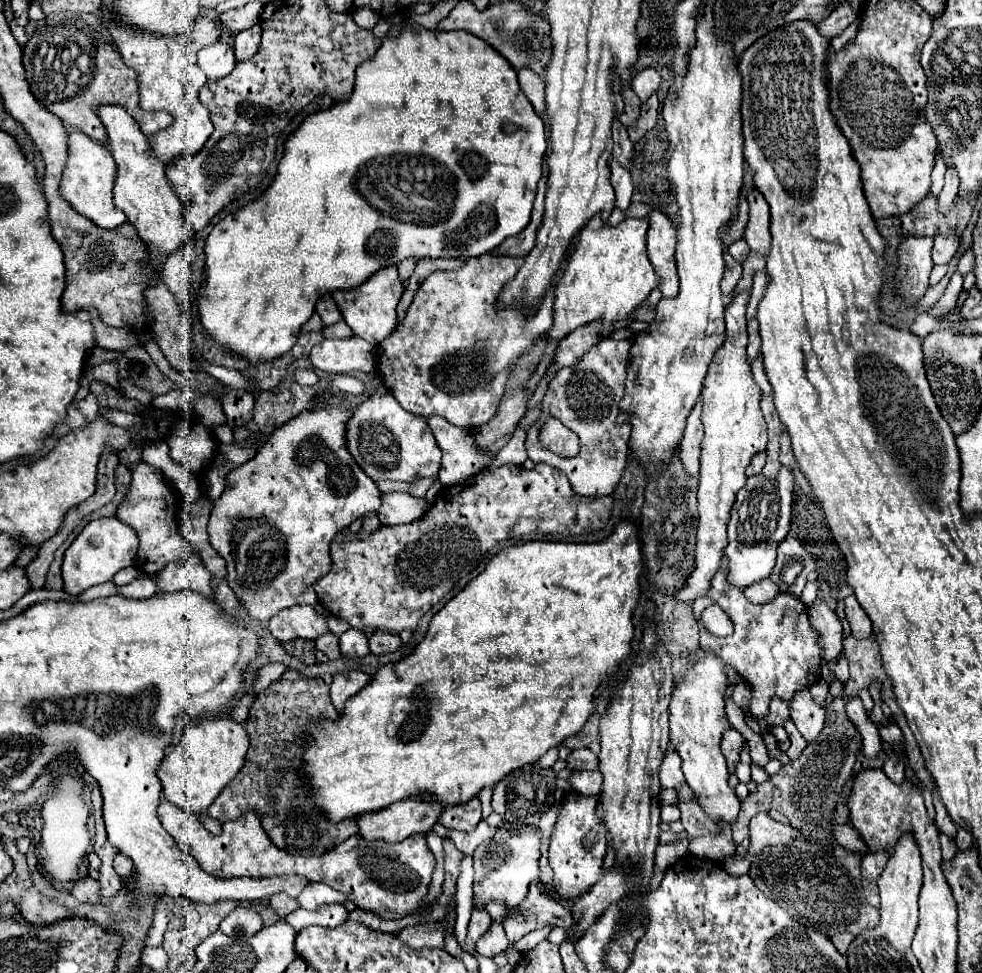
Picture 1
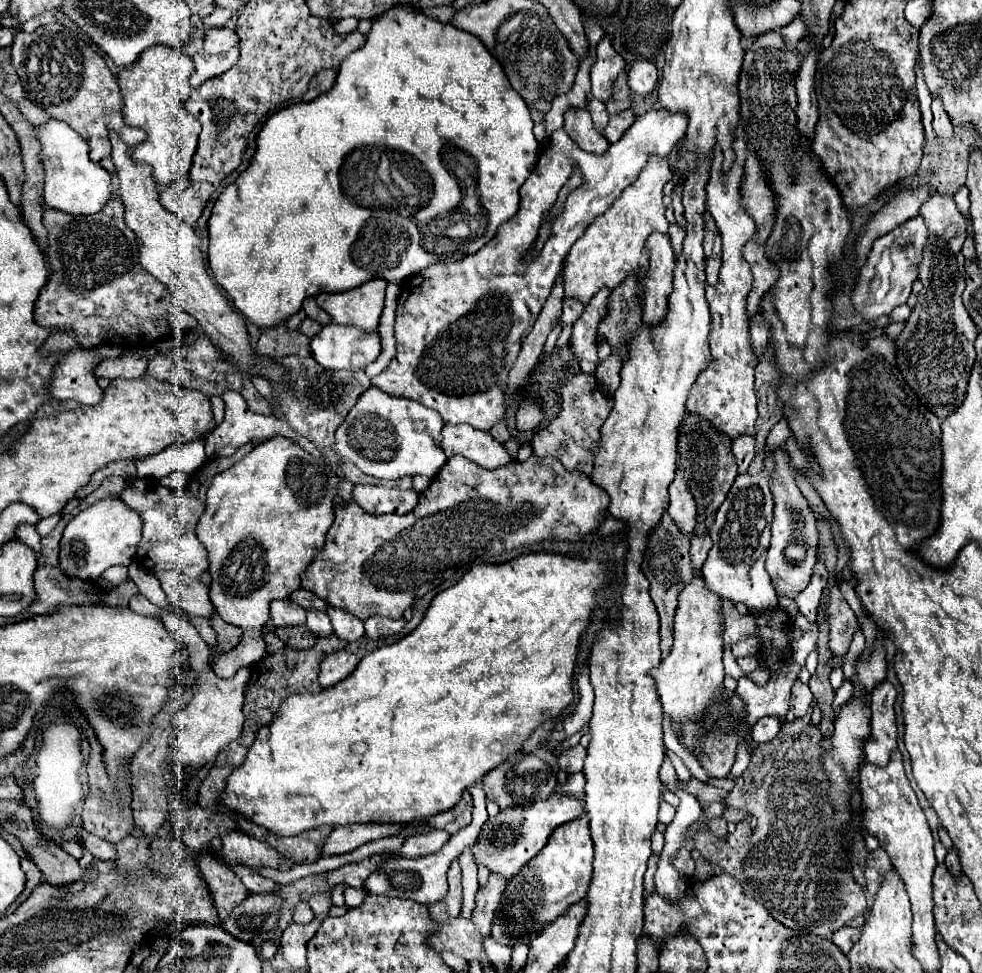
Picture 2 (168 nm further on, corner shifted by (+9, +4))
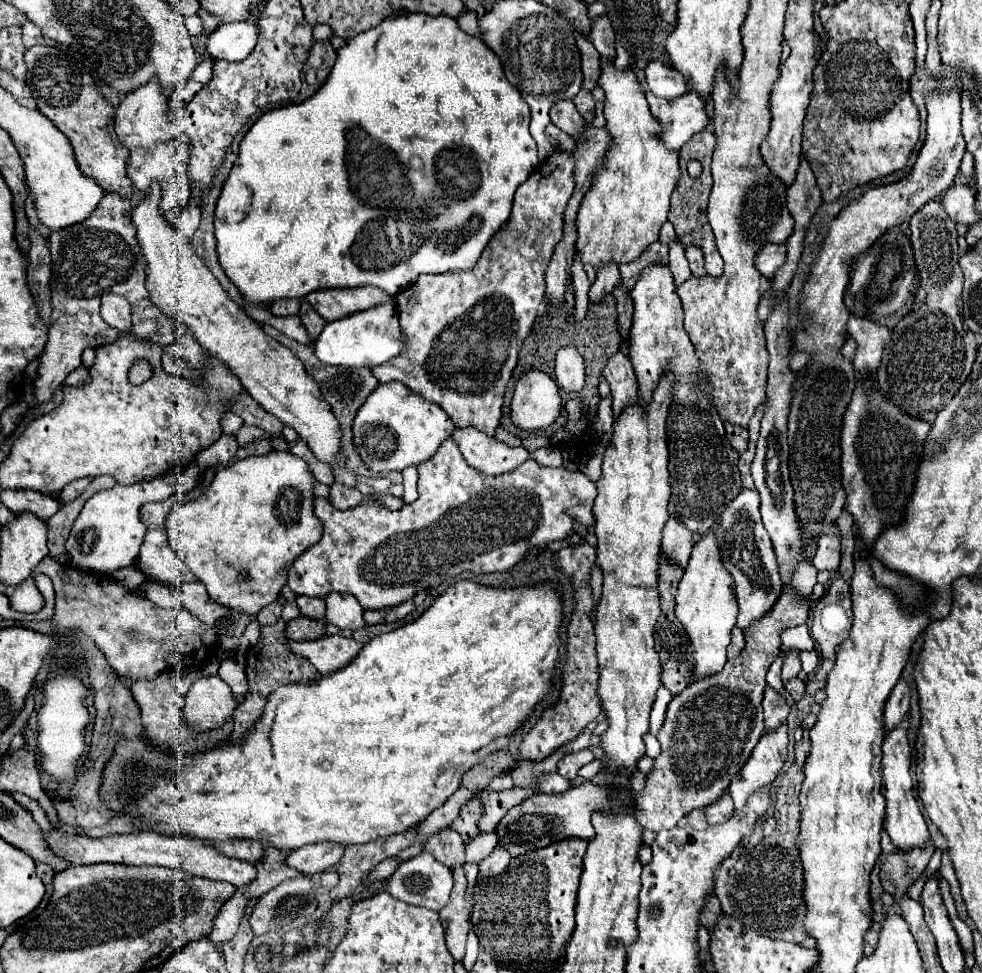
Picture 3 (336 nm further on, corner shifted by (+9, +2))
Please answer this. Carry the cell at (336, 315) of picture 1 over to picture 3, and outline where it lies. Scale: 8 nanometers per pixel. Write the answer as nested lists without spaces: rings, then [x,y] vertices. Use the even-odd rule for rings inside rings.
[[[302,301],[302,307],[300,307],[300,313],[298,315],[300,315],[300,319],[302,319],[302,323],[304,323],[306,331],[308,331],[308,337],[312,339],[310,345],[314,345],[314,341],[318,339],[318,333],[326,325],[326,321],[312,309],[312,305],[308,305],[308,301]]]

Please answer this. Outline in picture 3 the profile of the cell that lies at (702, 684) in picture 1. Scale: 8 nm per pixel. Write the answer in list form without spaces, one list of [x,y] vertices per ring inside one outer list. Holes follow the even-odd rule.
[[[712,527],[692,549],[690,563],[680,579],[676,593],[676,617],[682,621],[694,649],[694,677],[720,673],[726,663],[726,647],[730,643],[730,629],[736,625],[738,603],[734,597],[732,575],[724,569],[720,559],[720,545],[716,527]]]

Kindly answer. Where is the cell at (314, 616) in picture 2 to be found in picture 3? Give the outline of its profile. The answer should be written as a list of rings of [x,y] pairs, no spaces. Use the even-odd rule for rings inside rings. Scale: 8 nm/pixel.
[[[298,595],[298,597],[296,597],[296,603],[298,603],[302,615],[314,617],[314,619],[324,619],[324,599]]]

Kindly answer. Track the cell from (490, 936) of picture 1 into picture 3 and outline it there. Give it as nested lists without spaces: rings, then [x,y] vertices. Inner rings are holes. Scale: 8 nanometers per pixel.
[[[496,845],[494,851],[480,863],[480,875],[482,877],[498,875],[508,867],[508,863],[510,863],[510,853],[502,845]]]

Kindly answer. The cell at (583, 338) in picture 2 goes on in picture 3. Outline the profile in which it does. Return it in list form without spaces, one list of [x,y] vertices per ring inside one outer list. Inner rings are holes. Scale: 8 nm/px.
[[[600,265],[600,269],[596,269],[596,281],[590,287],[590,299],[594,303],[600,301],[600,297],[604,297],[606,293],[610,293],[620,281],[620,273],[618,273],[618,265]]]

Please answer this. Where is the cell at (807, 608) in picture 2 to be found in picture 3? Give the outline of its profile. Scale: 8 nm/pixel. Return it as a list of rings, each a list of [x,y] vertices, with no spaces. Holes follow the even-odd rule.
[[[840,533],[820,537],[818,551],[814,555],[814,565],[818,569],[838,569],[838,565],[840,565]]]

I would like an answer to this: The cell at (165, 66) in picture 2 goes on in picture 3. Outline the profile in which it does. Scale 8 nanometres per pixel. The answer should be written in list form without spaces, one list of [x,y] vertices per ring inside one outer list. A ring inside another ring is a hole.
[[[156,79],[148,81],[126,95],[114,117],[114,131],[124,147],[130,151],[128,159],[128,177],[140,193],[150,191],[150,183],[158,181],[162,187],[160,211],[166,213],[170,209],[182,209],[190,199],[190,181],[188,181],[188,159],[190,159],[190,139],[186,133],[180,133],[176,125],[168,119],[168,97]]]

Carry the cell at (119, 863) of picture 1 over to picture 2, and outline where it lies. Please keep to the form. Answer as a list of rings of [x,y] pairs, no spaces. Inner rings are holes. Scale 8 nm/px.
[[[84,829],[80,831],[80,837],[82,837],[84,847],[86,847],[96,859],[100,859],[100,861],[114,861],[114,859],[116,859],[116,849],[114,849],[112,843],[108,843],[108,841],[104,841],[104,839],[98,839],[98,837],[90,835],[90,833],[84,831]]]

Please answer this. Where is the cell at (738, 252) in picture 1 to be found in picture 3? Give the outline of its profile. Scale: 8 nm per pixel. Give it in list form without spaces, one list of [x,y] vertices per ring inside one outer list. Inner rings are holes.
[[[768,243],[756,257],[756,269],[764,275],[764,277],[772,277],[786,261],[786,245],[776,245],[776,243]]]

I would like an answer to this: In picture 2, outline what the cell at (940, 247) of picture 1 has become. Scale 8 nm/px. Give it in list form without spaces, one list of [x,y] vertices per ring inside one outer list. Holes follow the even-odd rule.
[[[930,197],[920,207],[920,215],[926,221],[928,233],[942,241],[950,241],[966,231],[966,219],[958,213],[952,197]]]

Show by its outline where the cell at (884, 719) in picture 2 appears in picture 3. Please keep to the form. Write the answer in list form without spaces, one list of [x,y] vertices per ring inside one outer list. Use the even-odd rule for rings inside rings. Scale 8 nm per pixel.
[[[900,679],[898,685],[894,687],[894,691],[890,693],[886,705],[884,705],[884,723],[886,723],[886,731],[894,729],[896,723],[902,721],[902,717],[906,715],[910,707],[910,685],[906,679]]]

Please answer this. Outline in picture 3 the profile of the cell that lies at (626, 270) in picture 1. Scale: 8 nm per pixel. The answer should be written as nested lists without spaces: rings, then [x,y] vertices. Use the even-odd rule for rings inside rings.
[[[608,59],[600,61],[600,69],[598,85],[606,95],[604,117],[612,141],[606,153],[606,165],[596,173],[592,191],[584,195],[576,221],[578,253],[582,263],[590,263],[592,267],[608,261],[630,263],[658,239],[670,211],[672,189],[680,177],[678,153],[668,153],[656,141],[660,123],[652,117],[636,75],[628,67],[616,69],[614,61]]]

